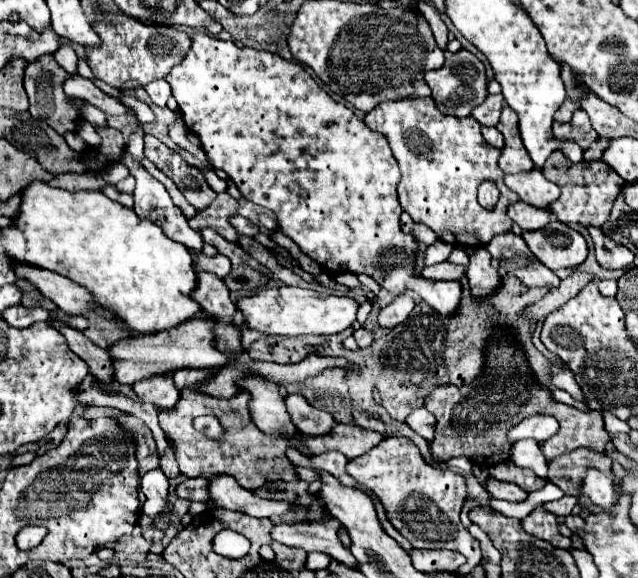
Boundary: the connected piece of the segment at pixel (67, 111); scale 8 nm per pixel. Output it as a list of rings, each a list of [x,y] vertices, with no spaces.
[[[53,55],[39,57],[39,61],[29,63],[25,69],[25,91],[29,95],[31,117],[47,121],[47,125],[51,125],[59,135],[65,131],[75,131],[75,121],[79,119],[79,113],[67,103],[67,95],[63,93],[63,83],[67,77],[69,73],[57,65]]]

